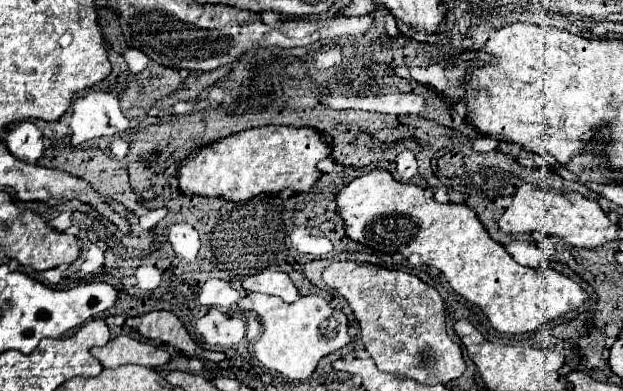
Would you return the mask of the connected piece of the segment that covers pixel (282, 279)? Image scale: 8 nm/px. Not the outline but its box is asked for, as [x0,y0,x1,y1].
[243,269,299,303]

